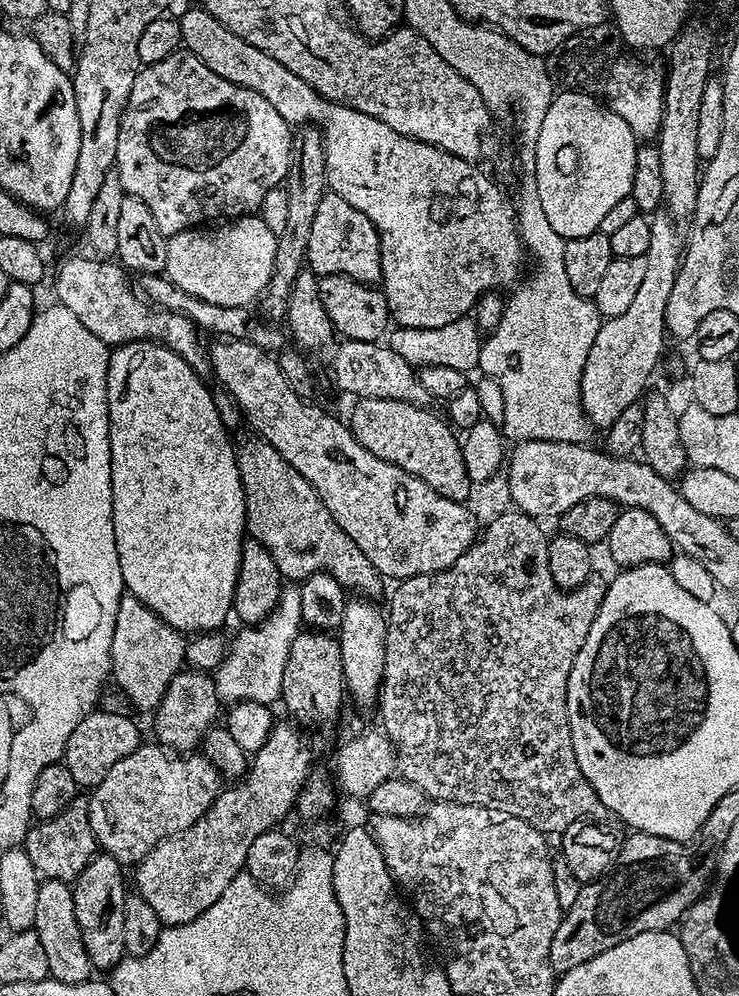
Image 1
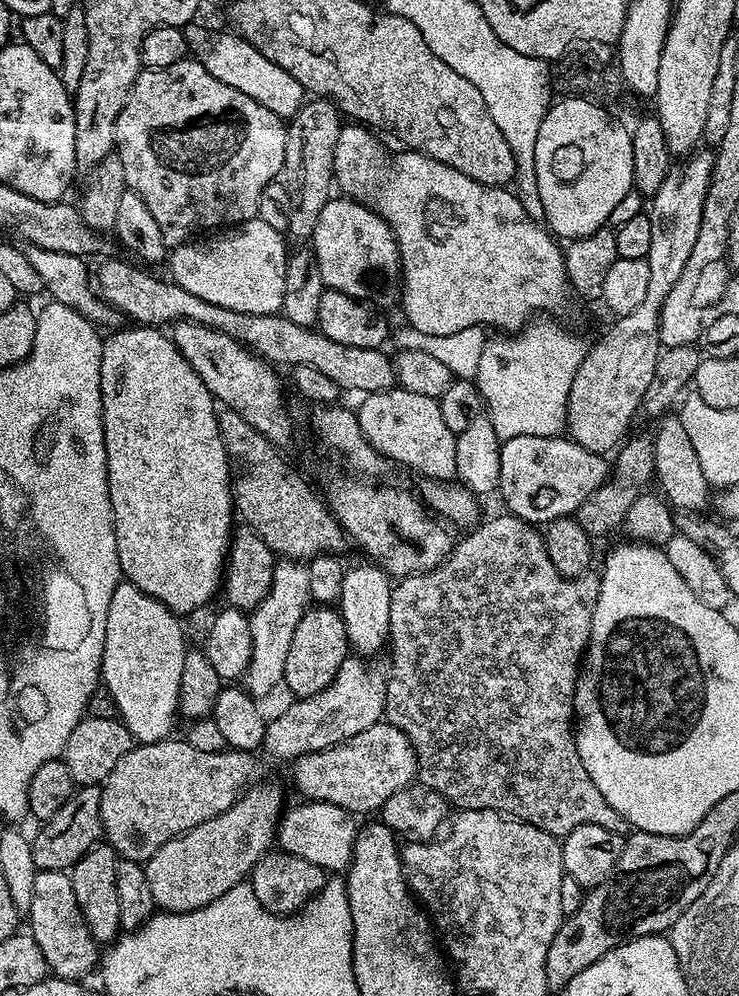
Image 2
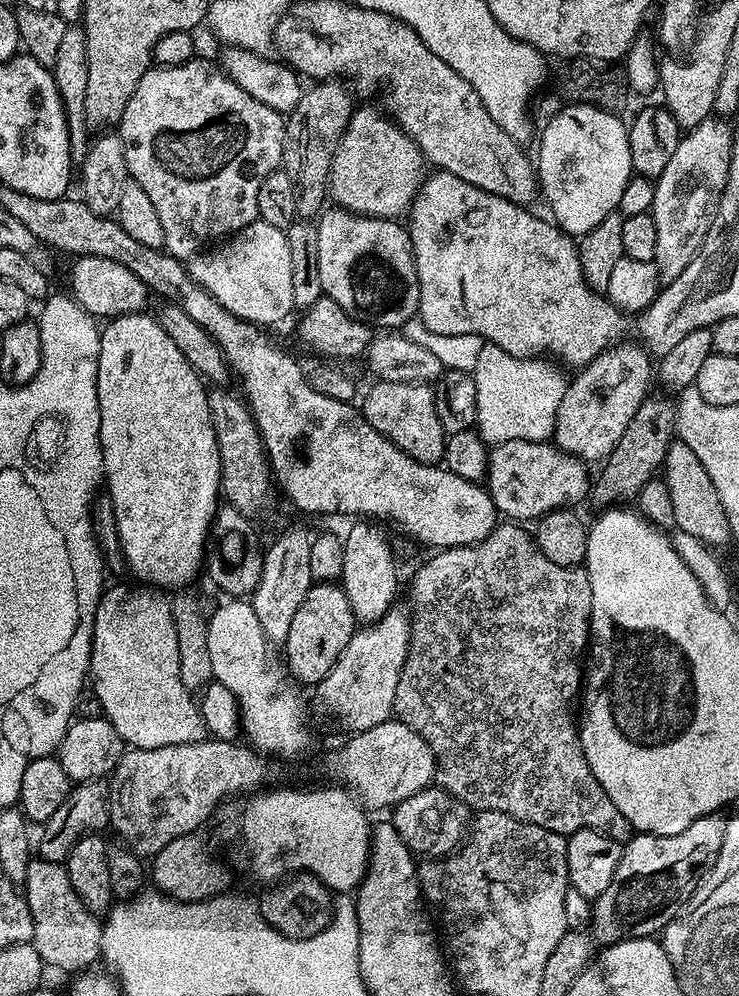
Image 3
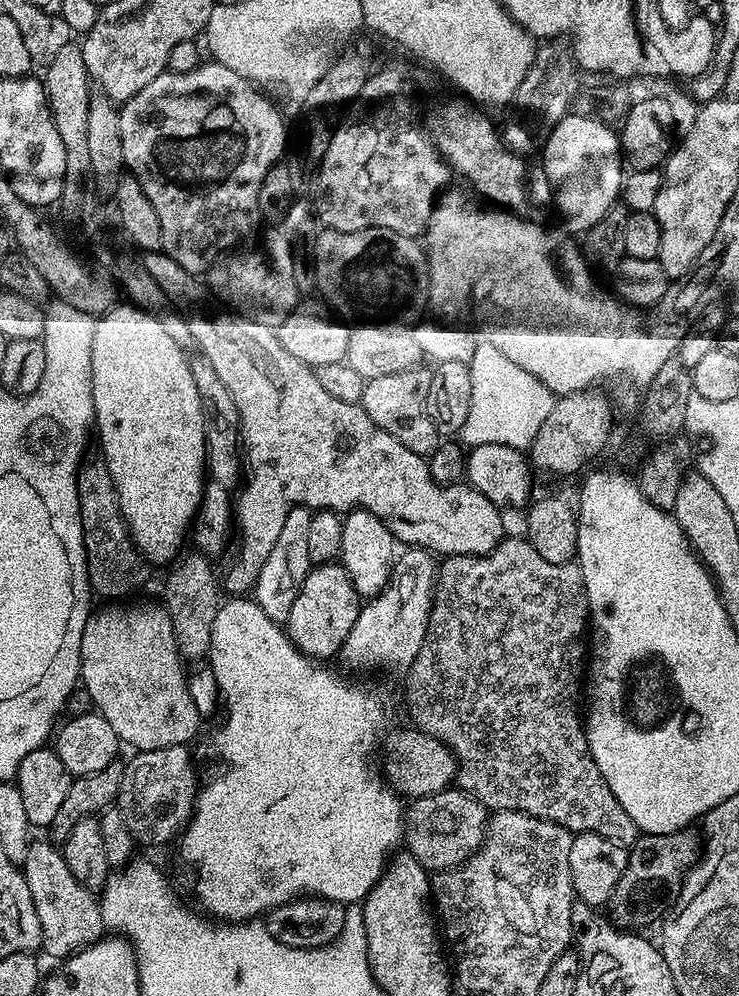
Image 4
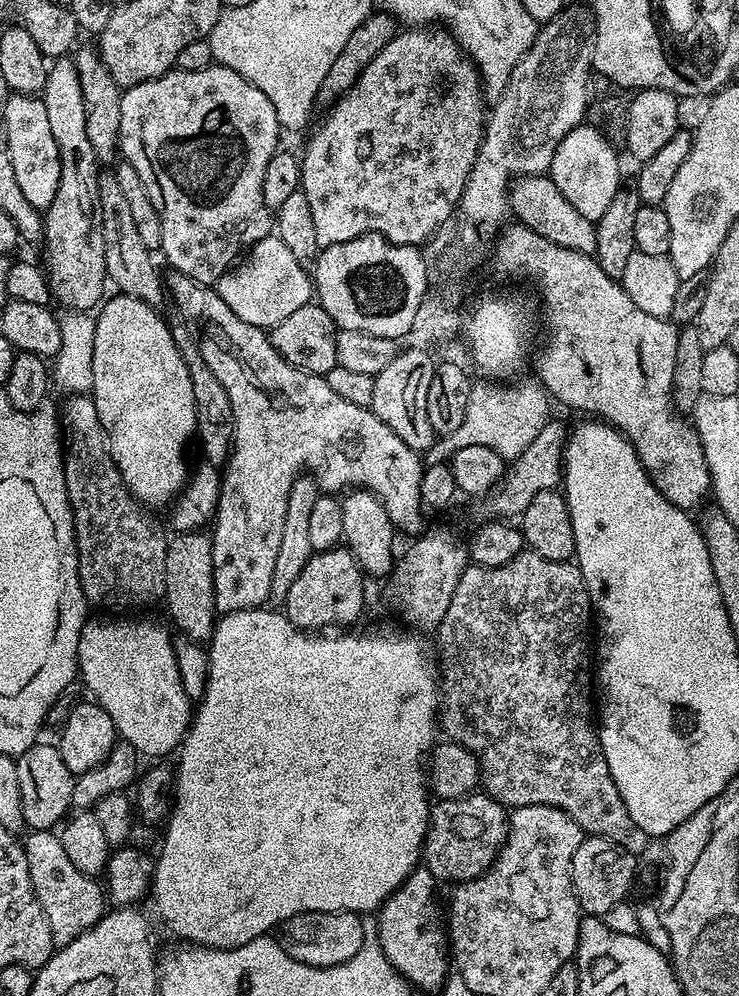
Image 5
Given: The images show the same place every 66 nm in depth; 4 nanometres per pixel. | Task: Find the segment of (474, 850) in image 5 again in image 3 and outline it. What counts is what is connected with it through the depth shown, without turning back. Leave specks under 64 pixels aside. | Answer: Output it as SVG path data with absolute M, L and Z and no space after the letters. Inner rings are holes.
M429 786L416 794L411 794L391 809L390 819L402 842L406 842L408 849L420 858L451 856L463 845L470 831L468 805L439 786Z

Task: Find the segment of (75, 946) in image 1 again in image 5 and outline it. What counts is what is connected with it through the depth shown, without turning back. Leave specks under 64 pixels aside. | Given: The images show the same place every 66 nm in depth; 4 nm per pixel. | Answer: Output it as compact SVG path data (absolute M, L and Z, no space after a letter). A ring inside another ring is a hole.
M32 830L27 836L28 840L23 841L26 866L32 888L36 891L38 902L46 914L46 922L50 922L52 943L63 946L74 942L74 938L93 928L106 914L105 889L101 885L99 888L93 877L82 874L82 870L78 870L78 866L70 862L66 849L62 847L59 835L55 831Z

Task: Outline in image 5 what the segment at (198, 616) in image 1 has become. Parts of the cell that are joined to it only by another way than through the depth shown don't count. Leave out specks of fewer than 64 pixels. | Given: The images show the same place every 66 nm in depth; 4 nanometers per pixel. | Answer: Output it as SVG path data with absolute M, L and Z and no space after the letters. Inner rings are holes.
M119 294L113 297L113 300L108 298L103 301L100 316L95 317L94 382L90 395L98 410L102 430L108 436L110 458L114 458L114 466L118 474L122 474L122 482L132 497L140 501L145 509L167 509L180 495L190 475L188 443L193 443L196 431L190 374L174 342L171 327L167 323L164 325L161 313L138 298Z

